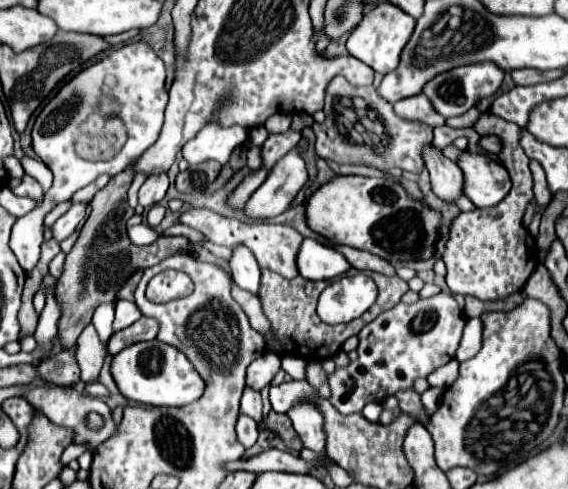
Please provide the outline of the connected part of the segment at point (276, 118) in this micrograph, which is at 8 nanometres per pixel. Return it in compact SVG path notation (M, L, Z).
M273 115L271 119L265 121L265 129L269 133L283 133L291 125L291 115Z

